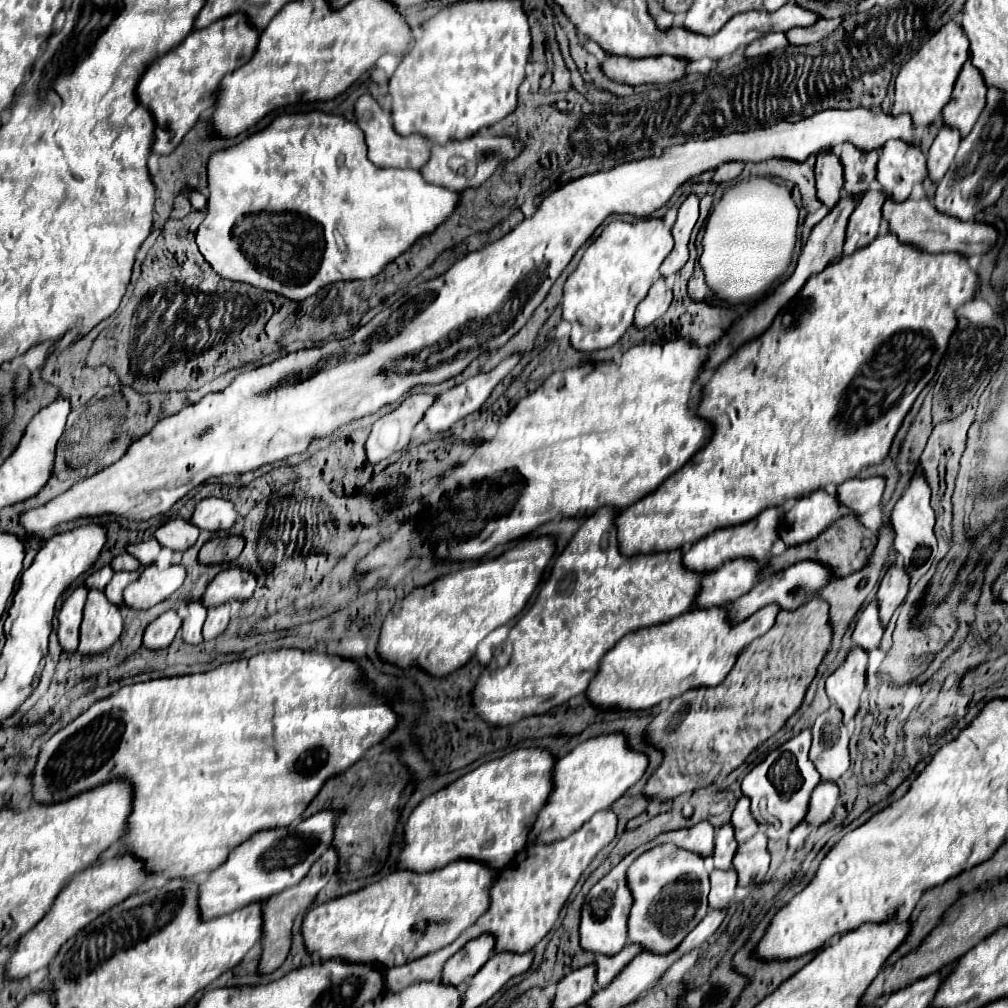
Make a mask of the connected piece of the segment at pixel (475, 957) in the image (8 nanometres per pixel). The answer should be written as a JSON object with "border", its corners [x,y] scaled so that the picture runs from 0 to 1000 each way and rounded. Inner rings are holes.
{"border":[[[480,926],[472,932],[466,932],[442,957],[438,963],[438,973],[446,977],[460,977],[490,945],[490,928]]]}

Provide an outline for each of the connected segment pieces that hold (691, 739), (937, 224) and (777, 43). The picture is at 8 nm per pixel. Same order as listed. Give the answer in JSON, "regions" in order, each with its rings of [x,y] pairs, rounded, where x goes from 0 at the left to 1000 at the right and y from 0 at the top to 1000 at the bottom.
{"regions":[[[[806,594],[804,598],[788,604],[774,606],[770,614],[770,622],[766,622],[756,634],[750,634],[732,658],[724,666],[722,674],[712,682],[688,682],[667,695],[661,705],[655,705],[649,715],[643,719],[643,733],[651,741],[659,743],[659,757],[649,765],[639,781],[639,789],[657,791],[659,795],[667,795],[681,785],[690,785],[708,777],[714,769],[722,769],[726,763],[738,757],[738,753],[762,731],[778,721],[778,717],[794,703],[802,680],[806,678],[810,664],[815,654],[823,646],[827,632],[827,624],[823,618],[823,602],[815,594]]],[[[881,197],[875,205],[877,215],[883,221],[883,229],[891,233],[897,241],[905,241],[911,247],[919,251],[938,251],[938,249],[950,249],[960,255],[962,263],[968,267],[972,263],[972,255],[980,251],[988,239],[990,239],[990,227],[982,221],[972,221],[972,219],[952,219],[950,215],[942,215],[938,211],[933,211],[923,197],[899,197],[895,201],[889,201]]],[[[762,33],[758,35],[756,39],[744,43],[740,47],[740,55],[742,57],[750,57],[750,55],[760,55],[760,53],[766,53],[770,49],[780,49],[784,43],[782,43],[782,37],[780,33]]]]}

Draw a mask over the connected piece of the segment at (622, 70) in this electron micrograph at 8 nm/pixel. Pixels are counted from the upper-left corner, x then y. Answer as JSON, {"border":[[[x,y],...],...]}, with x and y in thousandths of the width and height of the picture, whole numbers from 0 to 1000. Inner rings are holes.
{"border":[[[599,53],[597,70],[611,82],[639,84],[639,82],[669,82],[681,76],[683,61],[667,55],[625,59]]]}

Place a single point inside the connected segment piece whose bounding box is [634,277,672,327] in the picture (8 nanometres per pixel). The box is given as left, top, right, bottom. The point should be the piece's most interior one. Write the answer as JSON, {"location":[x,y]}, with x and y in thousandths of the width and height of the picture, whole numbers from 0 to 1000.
{"location":[653,298]}

